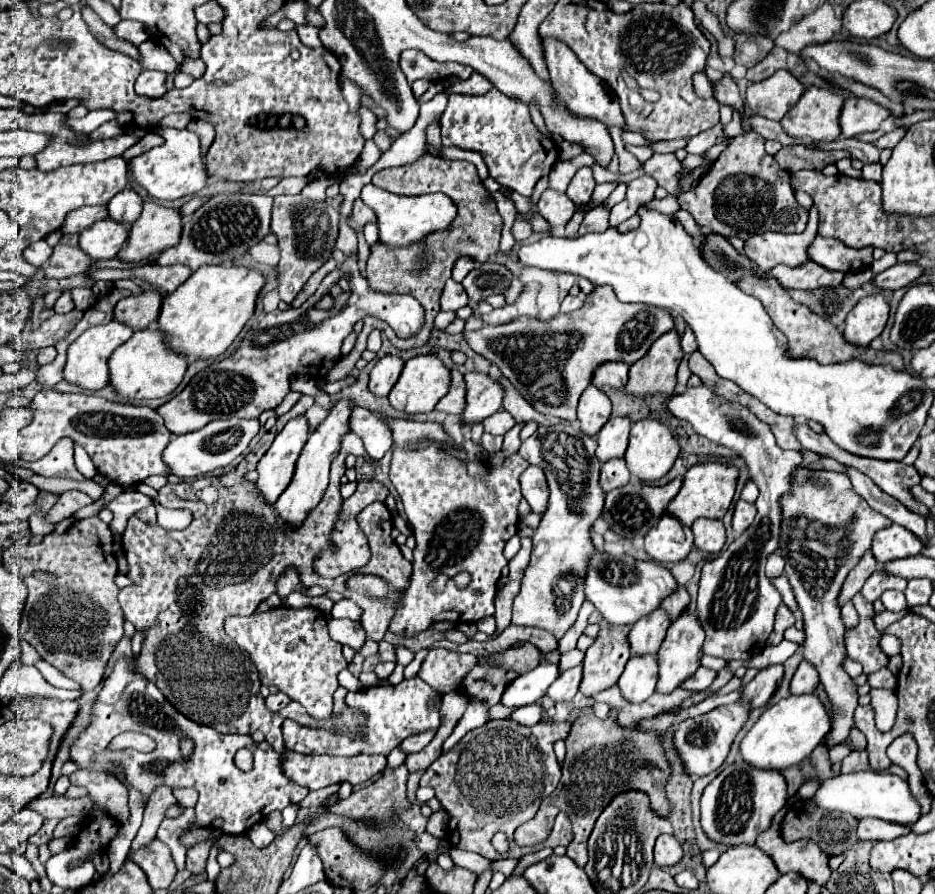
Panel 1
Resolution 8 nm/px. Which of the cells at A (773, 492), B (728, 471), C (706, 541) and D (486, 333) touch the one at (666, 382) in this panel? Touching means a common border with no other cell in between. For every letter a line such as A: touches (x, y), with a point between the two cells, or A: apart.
A: touches (670, 395)
B: apart
C: apart
D: touches (650, 347)

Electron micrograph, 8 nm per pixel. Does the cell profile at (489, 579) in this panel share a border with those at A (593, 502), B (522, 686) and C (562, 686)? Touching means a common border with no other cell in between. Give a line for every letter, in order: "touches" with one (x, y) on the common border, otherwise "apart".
A: touches (523, 457)
B: apart
C: apart

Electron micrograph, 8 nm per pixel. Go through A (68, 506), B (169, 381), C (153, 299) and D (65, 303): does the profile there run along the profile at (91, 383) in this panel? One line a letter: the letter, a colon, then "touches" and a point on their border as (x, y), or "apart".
A: apart
B: touches (112, 353)
C: touches (125, 323)
D: apart

